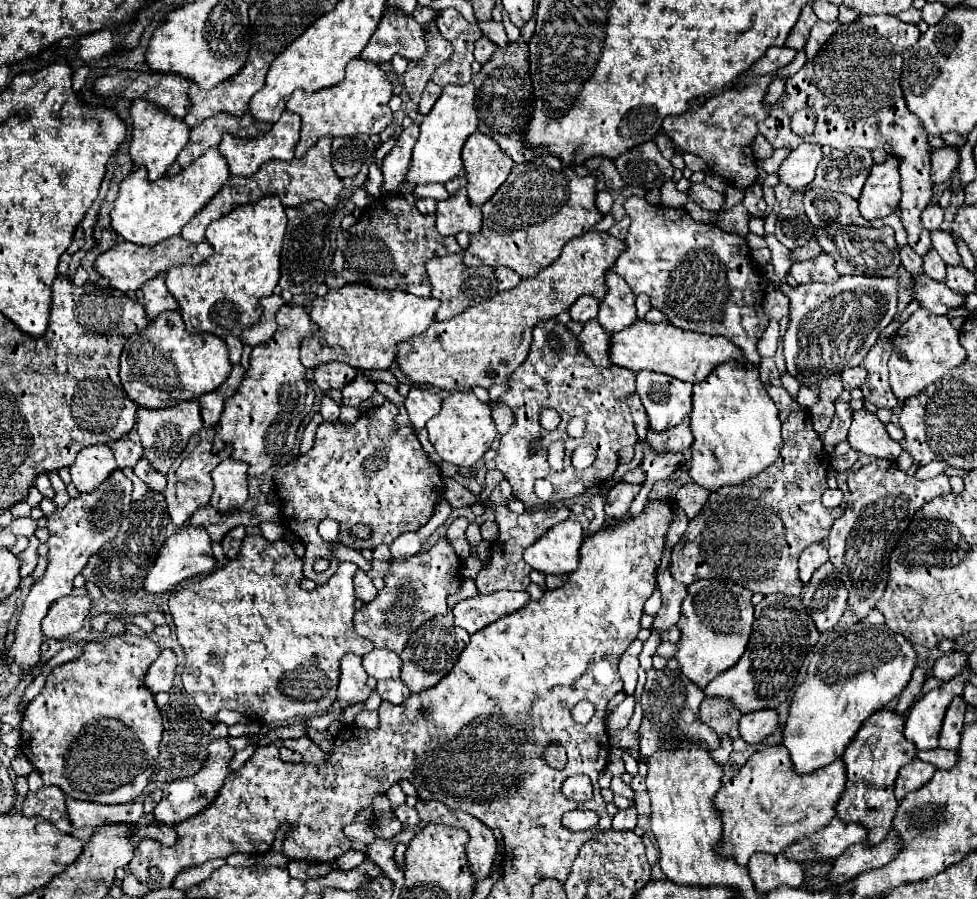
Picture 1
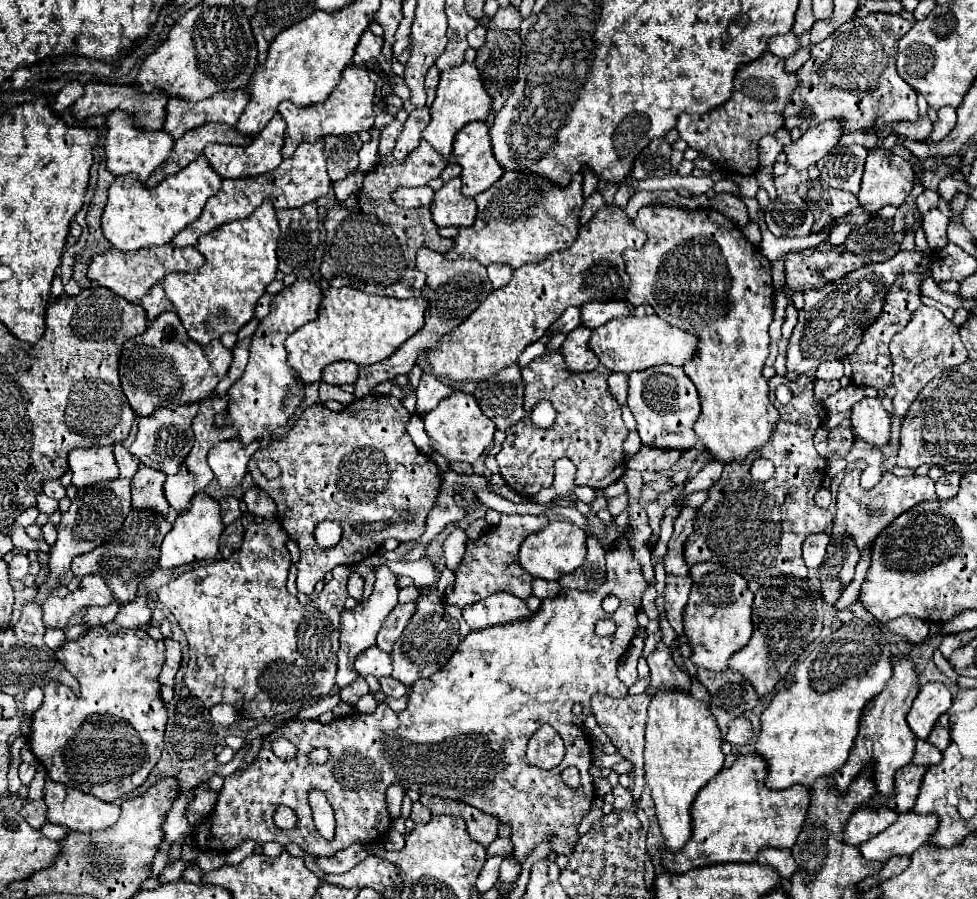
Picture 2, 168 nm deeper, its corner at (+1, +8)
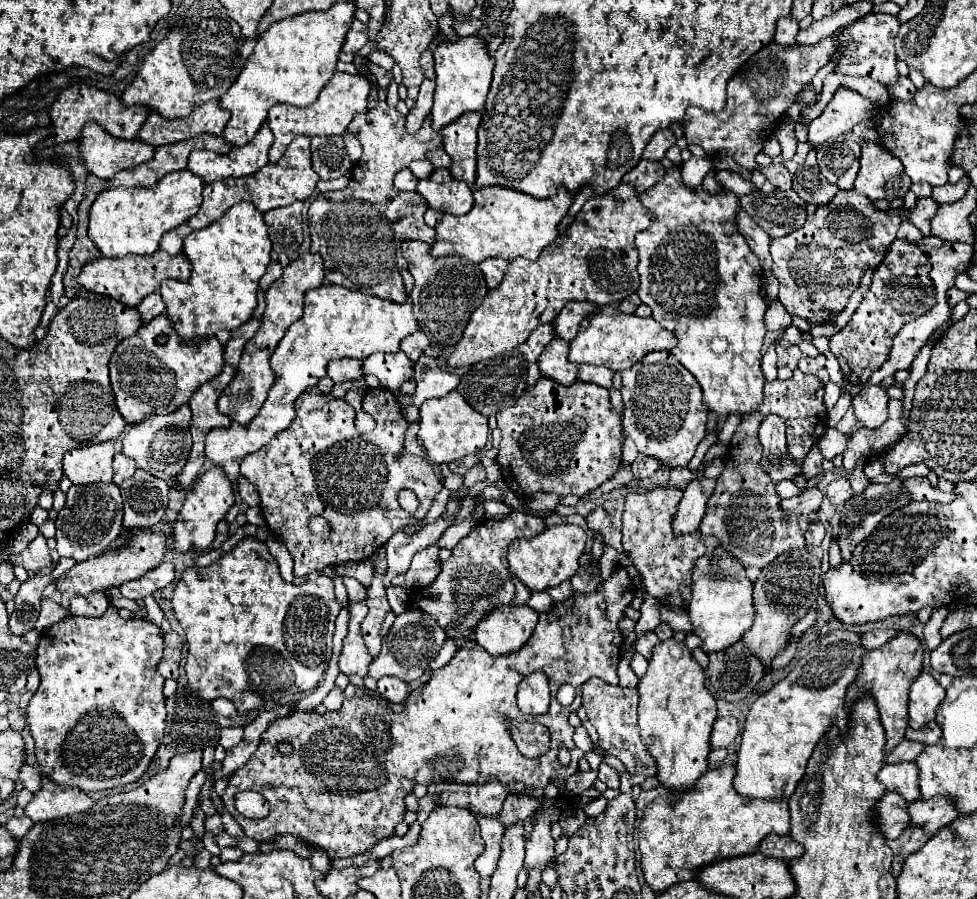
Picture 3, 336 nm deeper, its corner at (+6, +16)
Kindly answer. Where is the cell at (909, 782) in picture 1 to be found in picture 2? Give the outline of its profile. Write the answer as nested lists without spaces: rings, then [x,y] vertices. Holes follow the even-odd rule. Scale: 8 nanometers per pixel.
[[[907,764],[895,772],[895,796],[891,800],[893,810],[909,812],[919,794],[919,784],[927,772],[927,766]]]

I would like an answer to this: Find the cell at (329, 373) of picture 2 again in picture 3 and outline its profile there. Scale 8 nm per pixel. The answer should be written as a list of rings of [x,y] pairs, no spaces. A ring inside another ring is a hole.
[[[354,358],[336,360],[336,362],[328,364],[328,376],[330,376],[334,382],[356,380],[356,378],[362,376],[362,360],[354,360]]]

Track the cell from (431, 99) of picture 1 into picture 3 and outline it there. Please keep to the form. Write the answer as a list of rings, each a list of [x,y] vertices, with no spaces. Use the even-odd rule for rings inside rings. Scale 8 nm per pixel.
[[[430,50],[424,52],[424,56],[420,56],[420,66],[422,66],[422,72],[426,78],[434,80],[434,56]]]

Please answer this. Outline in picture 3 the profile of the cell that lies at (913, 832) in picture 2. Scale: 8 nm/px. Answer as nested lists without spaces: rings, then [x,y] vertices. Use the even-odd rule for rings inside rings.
[[[948,796],[916,800],[908,804],[908,814],[910,814],[910,824],[918,824],[932,834],[936,834],[940,828],[948,826],[960,816],[954,806],[954,800],[950,800]]]

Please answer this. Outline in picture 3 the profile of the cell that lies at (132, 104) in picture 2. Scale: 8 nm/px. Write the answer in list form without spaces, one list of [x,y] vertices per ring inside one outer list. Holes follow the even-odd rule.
[[[74,84],[70,88],[66,88],[56,102],[50,108],[50,118],[52,118],[52,134],[46,140],[48,144],[62,144],[62,142],[70,142],[76,140],[80,128],[92,120],[96,124],[100,124],[108,134],[112,134],[114,138],[120,140],[134,140],[136,132],[140,130],[140,126],[144,124],[144,120],[148,118],[148,108],[144,106],[132,106],[132,108],[122,108],[120,98],[116,98],[114,94],[96,90],[92,86],[86,84]]]

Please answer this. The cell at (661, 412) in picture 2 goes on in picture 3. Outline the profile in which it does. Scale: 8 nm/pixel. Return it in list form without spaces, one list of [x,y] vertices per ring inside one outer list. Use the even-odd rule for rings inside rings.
[[[662,350],[662,352],[650,352],[648,356],[644,356],[644,360],[640,360],[640,364],[634,364],[632,368],[624,370],[622,372],[622,384],[624,384],[622,386],[622,398],[624,398],[624,424],[622,426],[624,426],[624,436],[630,438],[644,456],[652,456],[652,458],[660,460],[662,468],[672,470],[672,468],[678,468],[678,466],[688,466],[688,462],[692,460],[692,456],[696,452],[696,446],[706,436],[706,422],[708,422],[708,408],[702,402],[702,388],[700,388],[700,384],[696,384],[696,378],[690,372],[686,372],[686,368],[672,356],[672,352]]]

